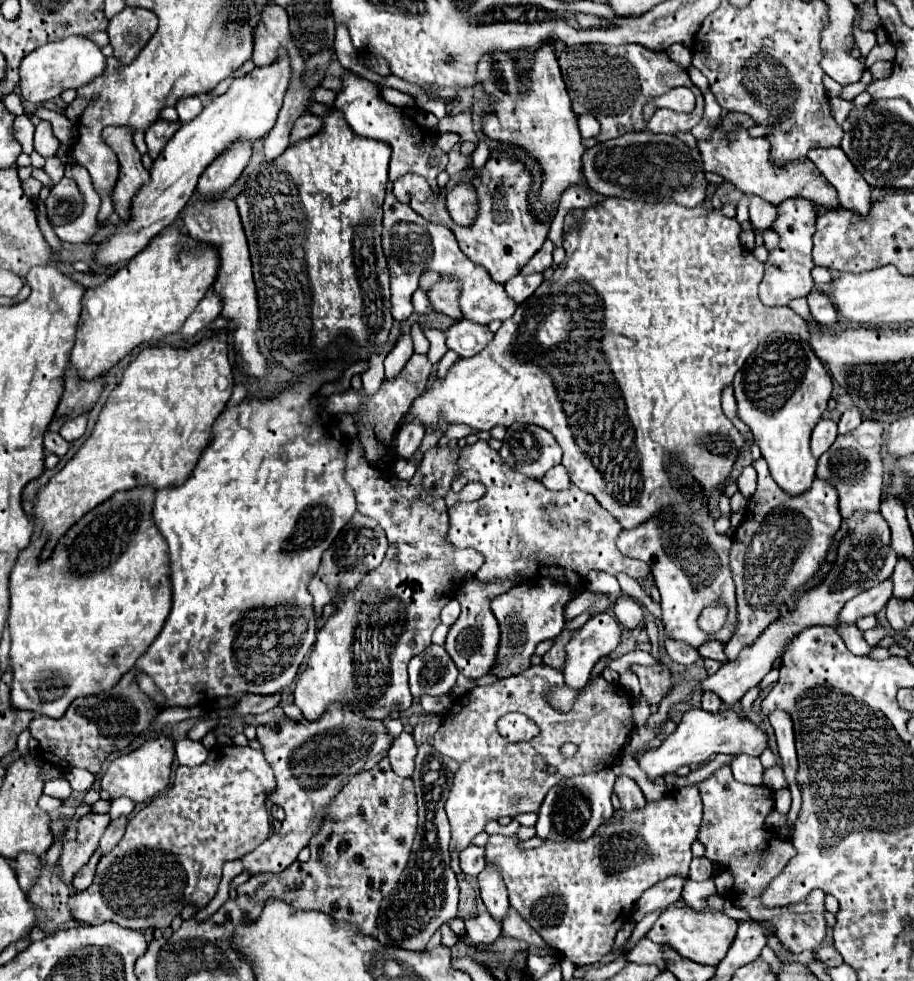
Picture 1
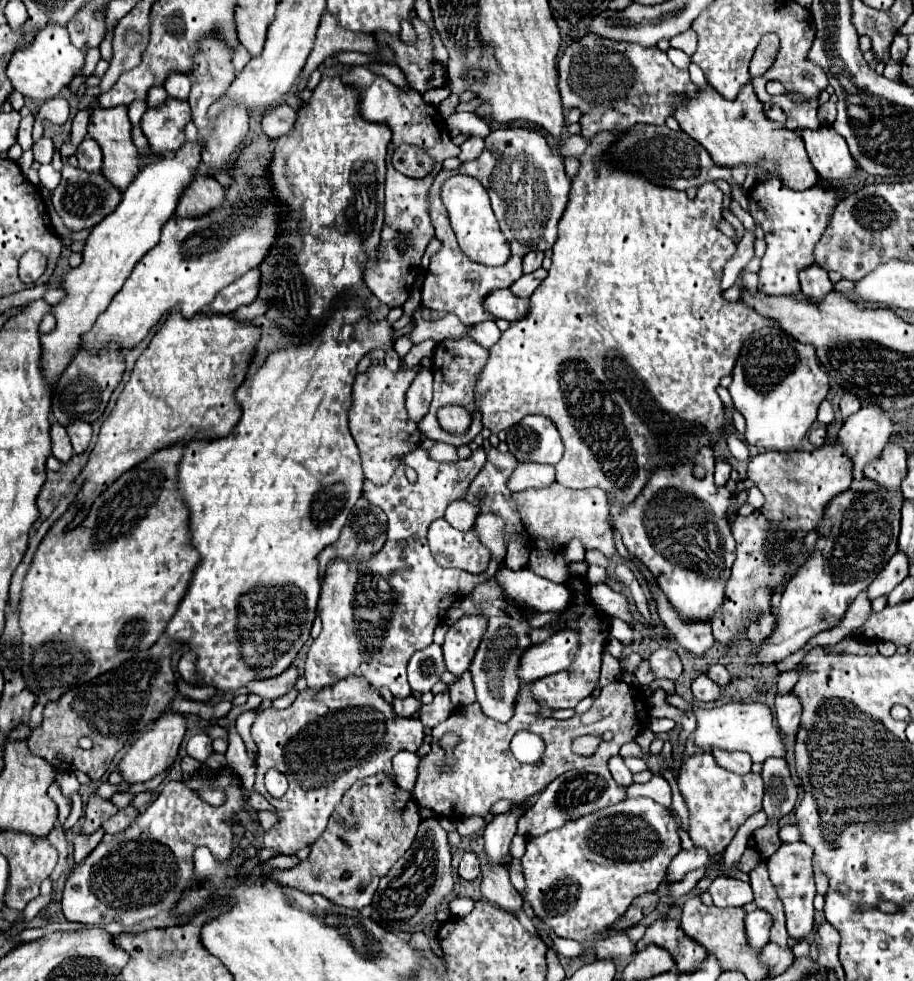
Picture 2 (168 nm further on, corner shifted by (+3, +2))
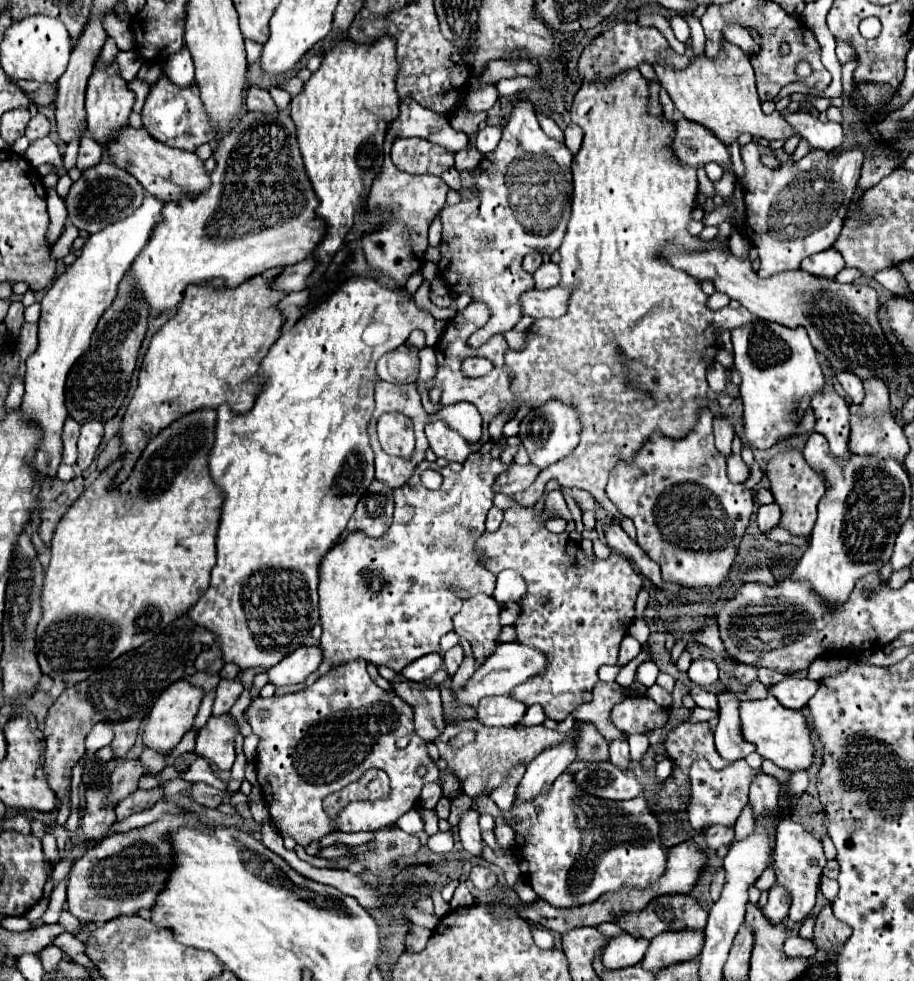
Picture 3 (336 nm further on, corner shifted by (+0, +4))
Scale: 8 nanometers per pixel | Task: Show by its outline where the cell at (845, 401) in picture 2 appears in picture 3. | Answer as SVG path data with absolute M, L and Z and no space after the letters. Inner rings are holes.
M836 372L836 378L840 380L842 388L852 396L854 404L860 404L864 400L864 388L862 388L862 380L858 380L858 376L850 376L850 372Z

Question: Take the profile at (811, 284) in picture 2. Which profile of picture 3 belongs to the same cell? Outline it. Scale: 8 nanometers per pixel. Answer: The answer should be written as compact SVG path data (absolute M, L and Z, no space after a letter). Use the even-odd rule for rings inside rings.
M828 248L826 252L820 252L802 260L802 270L822 278L834 278L842 268L844 268L842 254L834 248Z

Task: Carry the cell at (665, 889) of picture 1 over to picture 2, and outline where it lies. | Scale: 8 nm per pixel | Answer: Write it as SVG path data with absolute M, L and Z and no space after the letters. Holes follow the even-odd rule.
M695 848L695 850L681 850L681 854L677 854L677 858L671 862L671 866L667 868L667 878L663 884L673 884L679 882L689 870L697 870L703 868L707 864L709 856L705 850Z

